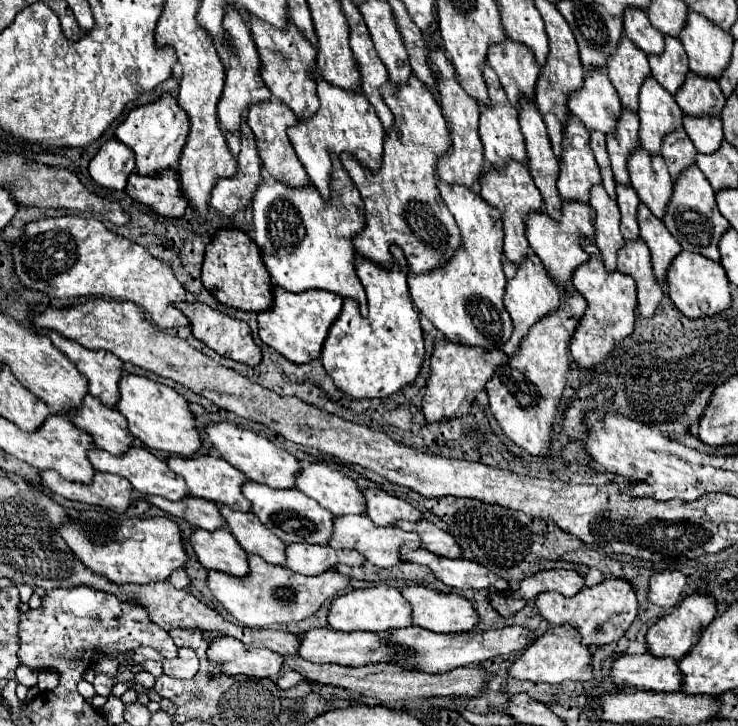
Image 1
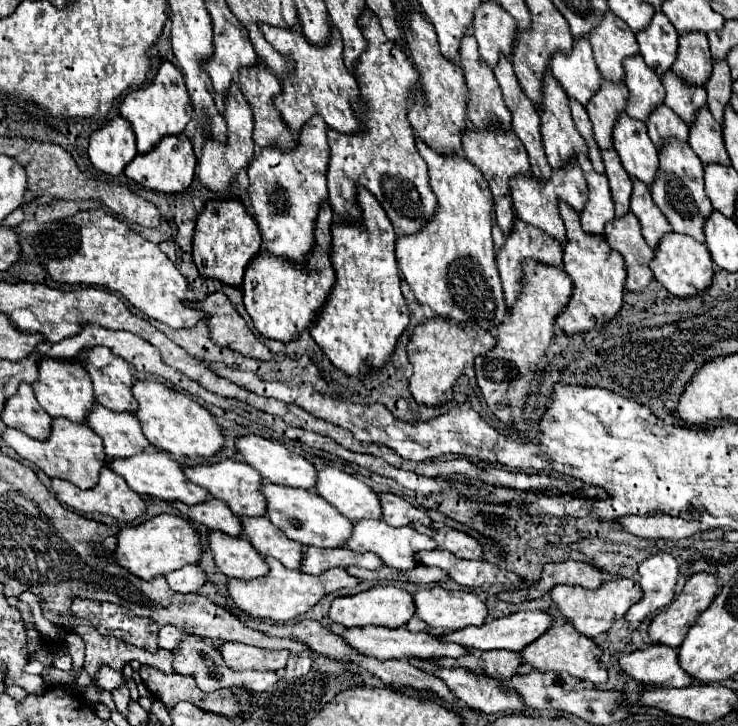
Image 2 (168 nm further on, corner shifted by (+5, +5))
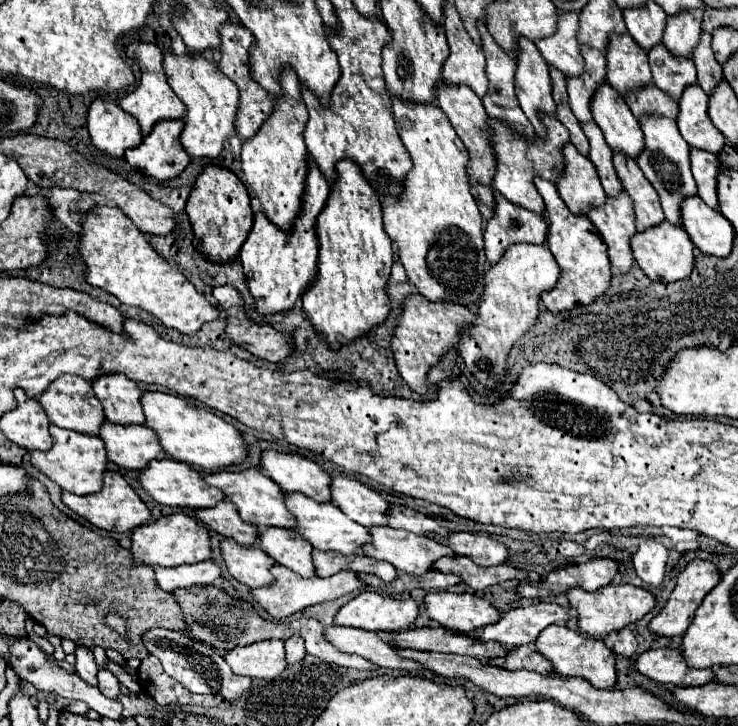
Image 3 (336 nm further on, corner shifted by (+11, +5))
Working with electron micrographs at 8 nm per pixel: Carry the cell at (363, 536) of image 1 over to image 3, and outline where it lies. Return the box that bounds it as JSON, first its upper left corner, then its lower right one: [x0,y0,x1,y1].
[360,526,454,574]

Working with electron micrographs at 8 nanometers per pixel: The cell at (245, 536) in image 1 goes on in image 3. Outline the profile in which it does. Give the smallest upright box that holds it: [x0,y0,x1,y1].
[258,528,314,578]

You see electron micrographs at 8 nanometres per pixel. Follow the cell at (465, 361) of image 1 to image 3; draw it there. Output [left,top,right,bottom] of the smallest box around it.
[392,294,476,396]

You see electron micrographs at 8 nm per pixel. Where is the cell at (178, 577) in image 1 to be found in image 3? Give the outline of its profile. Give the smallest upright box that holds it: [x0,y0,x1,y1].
[154,560,220,592]

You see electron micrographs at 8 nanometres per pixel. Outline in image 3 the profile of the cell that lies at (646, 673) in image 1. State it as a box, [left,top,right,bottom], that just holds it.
[634,650,714,686]

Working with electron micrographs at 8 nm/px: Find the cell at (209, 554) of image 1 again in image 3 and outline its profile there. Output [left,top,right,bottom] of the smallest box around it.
[220,538,274,588]

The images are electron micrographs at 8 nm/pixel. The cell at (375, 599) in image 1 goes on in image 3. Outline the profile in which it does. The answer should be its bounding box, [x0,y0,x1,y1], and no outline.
[334,590,418,632]

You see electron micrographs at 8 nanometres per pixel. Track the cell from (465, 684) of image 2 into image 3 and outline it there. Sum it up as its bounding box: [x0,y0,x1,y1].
[326,626,428,674]

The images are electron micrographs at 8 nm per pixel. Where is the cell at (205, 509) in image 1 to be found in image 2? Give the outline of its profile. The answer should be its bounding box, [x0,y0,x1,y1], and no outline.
[174,500,242,536]

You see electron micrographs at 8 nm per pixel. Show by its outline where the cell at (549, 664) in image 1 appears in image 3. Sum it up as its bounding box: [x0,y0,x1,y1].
[534,626,616,688]

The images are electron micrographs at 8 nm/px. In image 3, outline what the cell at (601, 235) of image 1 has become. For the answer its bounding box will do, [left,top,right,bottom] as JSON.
[556,142,606,216]

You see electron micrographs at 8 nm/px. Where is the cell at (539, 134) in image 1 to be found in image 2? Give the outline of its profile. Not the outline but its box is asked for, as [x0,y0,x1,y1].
[494,56,552,180]

